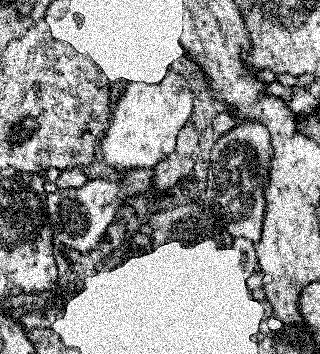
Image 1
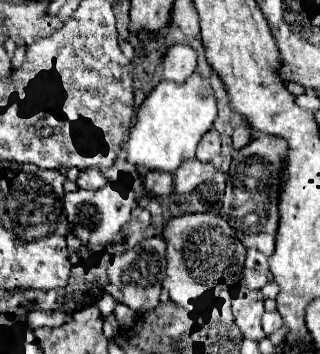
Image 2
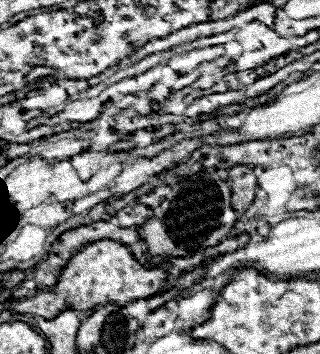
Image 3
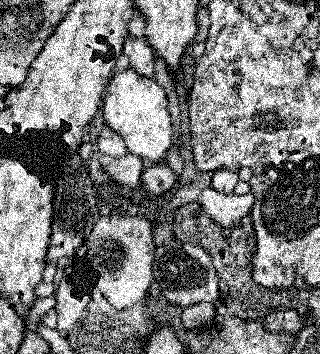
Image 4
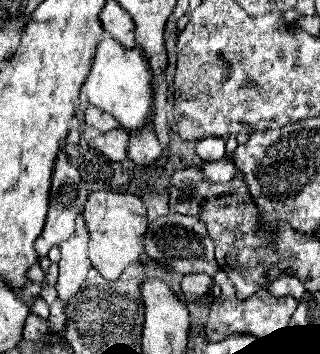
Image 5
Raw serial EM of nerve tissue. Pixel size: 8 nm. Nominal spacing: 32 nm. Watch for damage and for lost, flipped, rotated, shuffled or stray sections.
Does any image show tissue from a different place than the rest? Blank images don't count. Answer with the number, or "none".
3

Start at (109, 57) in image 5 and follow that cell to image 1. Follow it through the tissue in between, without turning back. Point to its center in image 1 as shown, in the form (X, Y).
(148, 115)

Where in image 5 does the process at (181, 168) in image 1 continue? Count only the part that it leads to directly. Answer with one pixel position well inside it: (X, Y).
(113, 144)

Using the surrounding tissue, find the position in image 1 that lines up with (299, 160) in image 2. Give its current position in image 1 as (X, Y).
(279, 147)

